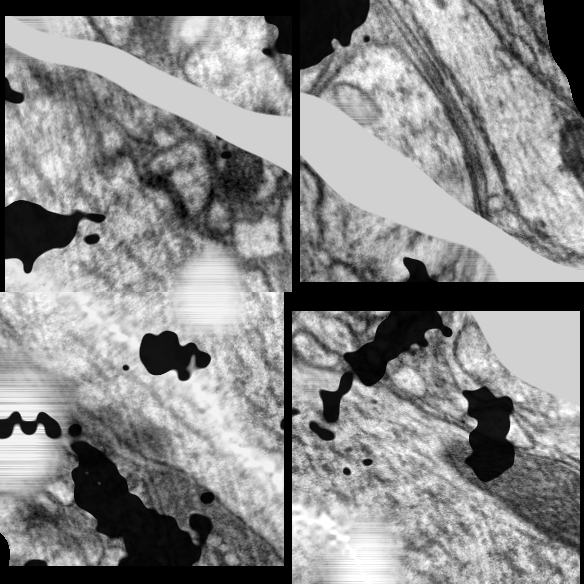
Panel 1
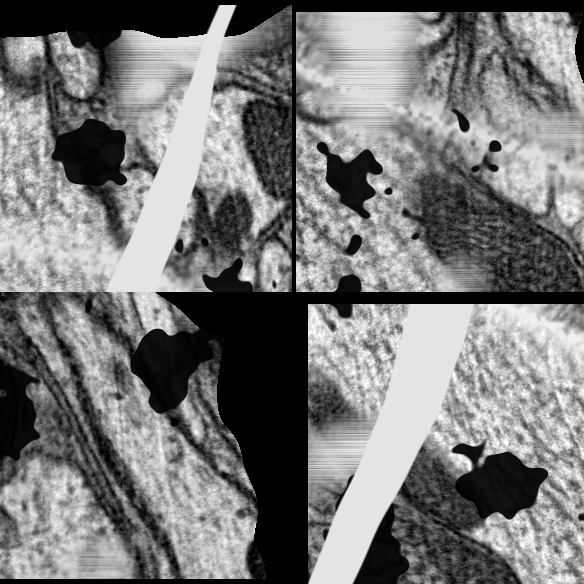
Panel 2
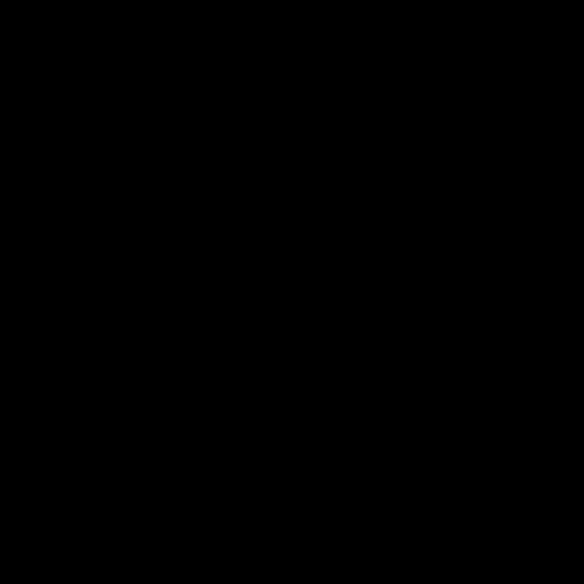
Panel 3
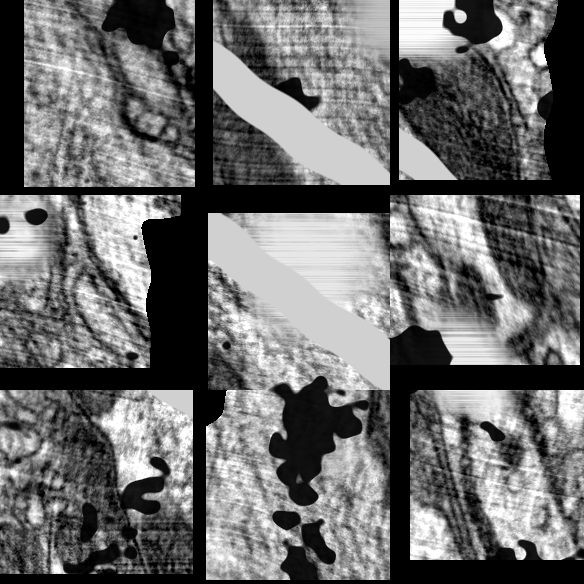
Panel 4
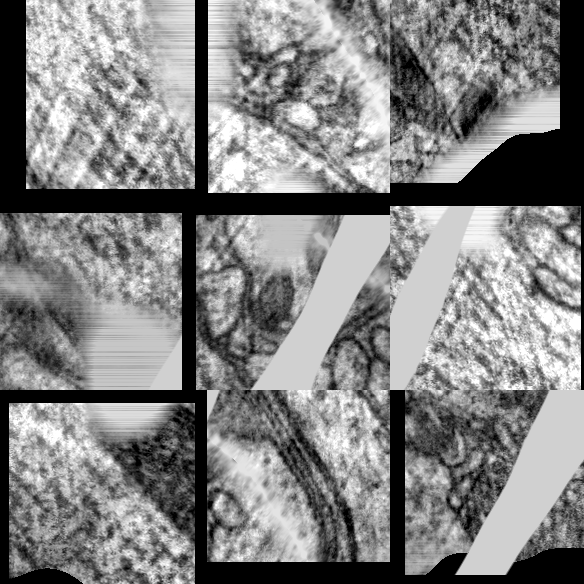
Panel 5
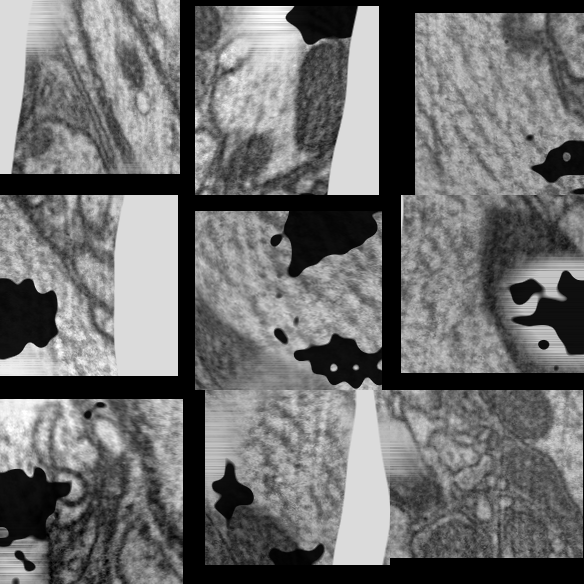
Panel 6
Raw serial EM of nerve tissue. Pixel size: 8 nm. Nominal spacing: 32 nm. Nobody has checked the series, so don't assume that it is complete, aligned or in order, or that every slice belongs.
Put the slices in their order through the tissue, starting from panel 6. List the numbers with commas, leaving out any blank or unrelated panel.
6, 4, 2, 5, 1

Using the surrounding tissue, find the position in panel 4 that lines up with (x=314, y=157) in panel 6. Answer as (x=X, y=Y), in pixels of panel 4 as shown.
(x=533, y=313)

